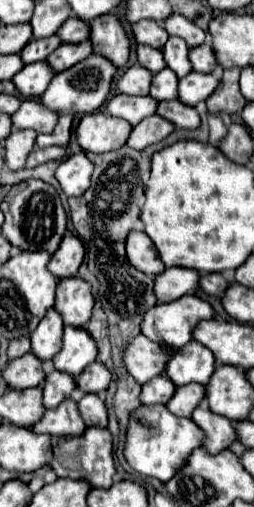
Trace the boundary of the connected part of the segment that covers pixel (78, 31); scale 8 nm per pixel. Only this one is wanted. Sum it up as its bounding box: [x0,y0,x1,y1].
[57,17,89,43]

